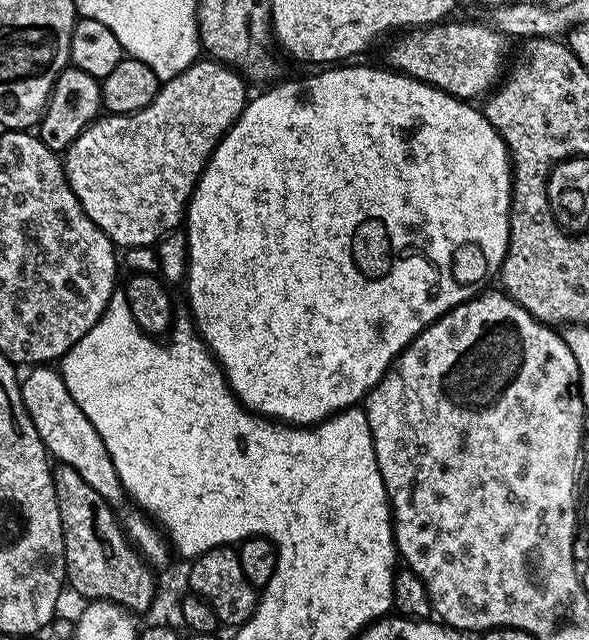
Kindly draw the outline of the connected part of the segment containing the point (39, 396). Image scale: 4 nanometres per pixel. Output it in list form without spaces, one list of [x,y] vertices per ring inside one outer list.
[[[35,366],[30,369],[28,376],[22,377],[19,389],[21,398],[25,402],[25,410],[29,410],[29,418],[33,418],[33,426],[37,426],[37,434],[46,446],[48,453],[59,464],[69,466],[101,494],[112,506],[119,506],[125,500],[125,493],[121,482],[117,478],[117,470],[113,460],[109,458],[109,450],[105,450],[105,442],[101,442],[101,434],[93,430],[93,422],[85,418],[81,406],[69,394],[63,381],[62,371],[51,366]]]

